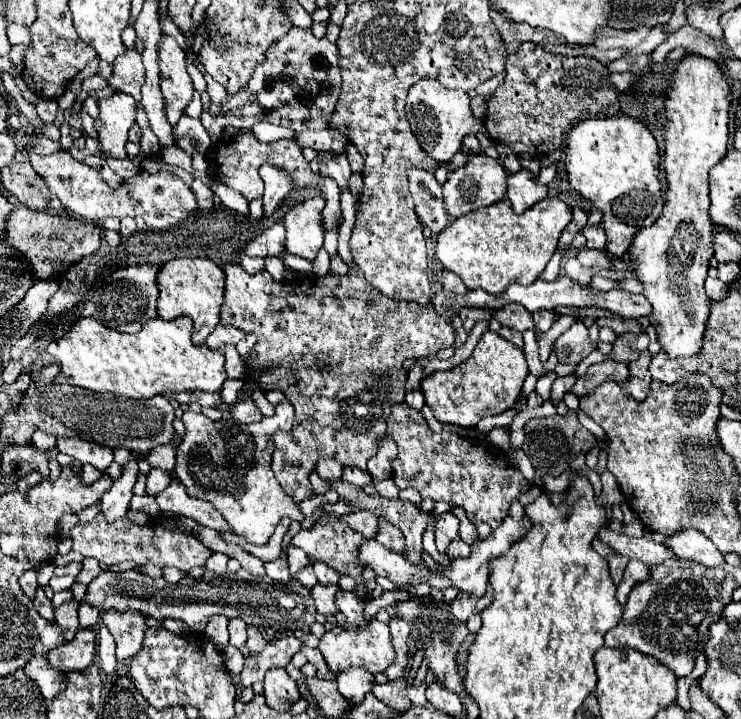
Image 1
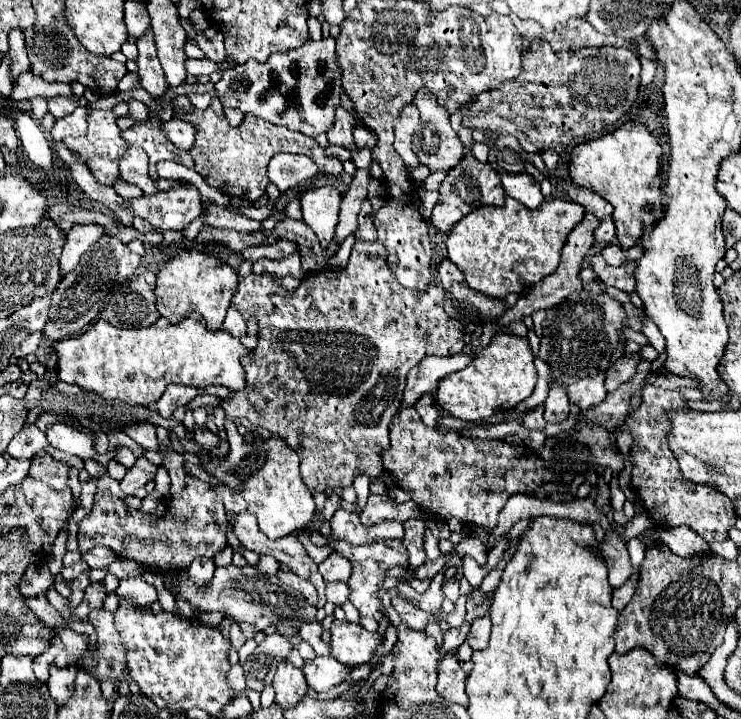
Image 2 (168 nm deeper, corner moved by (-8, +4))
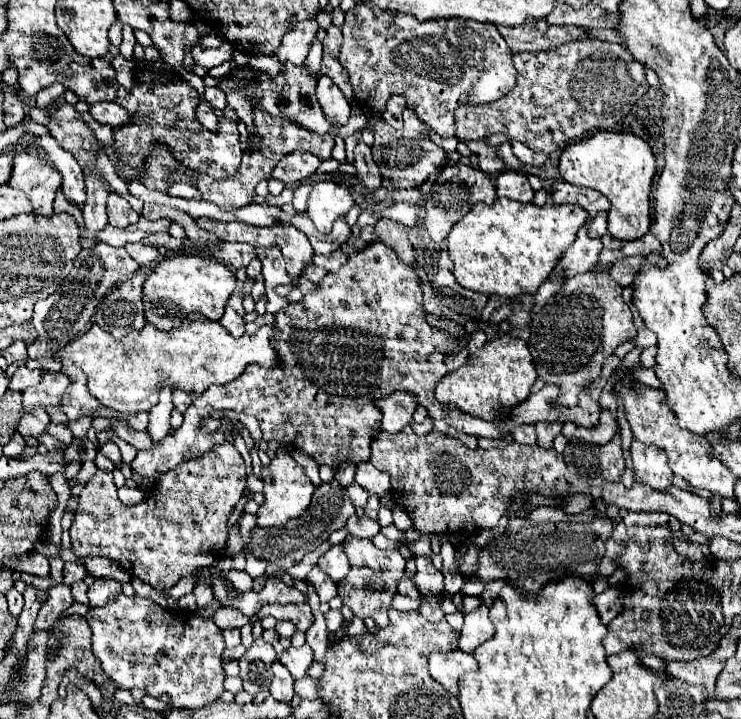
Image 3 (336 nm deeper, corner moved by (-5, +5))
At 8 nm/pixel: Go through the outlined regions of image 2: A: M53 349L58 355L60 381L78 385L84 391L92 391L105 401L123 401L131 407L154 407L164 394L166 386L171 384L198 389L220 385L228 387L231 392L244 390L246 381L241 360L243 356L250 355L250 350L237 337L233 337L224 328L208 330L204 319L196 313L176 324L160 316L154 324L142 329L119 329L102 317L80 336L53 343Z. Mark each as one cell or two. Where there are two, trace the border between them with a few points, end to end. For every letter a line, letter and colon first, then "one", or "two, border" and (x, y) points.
A: one

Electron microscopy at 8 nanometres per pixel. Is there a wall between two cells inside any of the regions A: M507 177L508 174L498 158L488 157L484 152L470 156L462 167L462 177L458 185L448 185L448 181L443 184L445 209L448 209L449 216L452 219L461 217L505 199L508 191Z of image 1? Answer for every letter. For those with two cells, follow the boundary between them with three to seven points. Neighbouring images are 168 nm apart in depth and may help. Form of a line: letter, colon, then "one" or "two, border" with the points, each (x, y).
A: one

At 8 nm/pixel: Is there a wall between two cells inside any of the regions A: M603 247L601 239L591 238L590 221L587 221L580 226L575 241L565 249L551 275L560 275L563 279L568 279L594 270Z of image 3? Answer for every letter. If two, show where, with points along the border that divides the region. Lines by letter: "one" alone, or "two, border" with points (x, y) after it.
A: one

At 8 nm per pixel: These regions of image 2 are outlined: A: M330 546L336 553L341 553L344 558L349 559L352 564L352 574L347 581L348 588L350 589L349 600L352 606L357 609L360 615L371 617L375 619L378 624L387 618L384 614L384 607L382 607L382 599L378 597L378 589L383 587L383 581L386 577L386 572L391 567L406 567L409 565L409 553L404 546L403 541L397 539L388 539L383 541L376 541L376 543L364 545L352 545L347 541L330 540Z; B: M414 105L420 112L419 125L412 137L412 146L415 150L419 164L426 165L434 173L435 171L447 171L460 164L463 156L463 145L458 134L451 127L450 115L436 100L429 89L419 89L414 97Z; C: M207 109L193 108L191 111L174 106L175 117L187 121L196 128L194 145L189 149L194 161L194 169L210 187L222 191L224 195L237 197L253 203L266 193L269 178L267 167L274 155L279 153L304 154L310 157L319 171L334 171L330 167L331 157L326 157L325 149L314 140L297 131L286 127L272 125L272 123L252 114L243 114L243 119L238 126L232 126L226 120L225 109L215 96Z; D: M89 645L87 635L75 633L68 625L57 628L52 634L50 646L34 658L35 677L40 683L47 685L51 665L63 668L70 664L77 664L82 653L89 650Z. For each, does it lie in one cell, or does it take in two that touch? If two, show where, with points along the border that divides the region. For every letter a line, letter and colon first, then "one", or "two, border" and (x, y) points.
A: one
B: one
C: one
D: one

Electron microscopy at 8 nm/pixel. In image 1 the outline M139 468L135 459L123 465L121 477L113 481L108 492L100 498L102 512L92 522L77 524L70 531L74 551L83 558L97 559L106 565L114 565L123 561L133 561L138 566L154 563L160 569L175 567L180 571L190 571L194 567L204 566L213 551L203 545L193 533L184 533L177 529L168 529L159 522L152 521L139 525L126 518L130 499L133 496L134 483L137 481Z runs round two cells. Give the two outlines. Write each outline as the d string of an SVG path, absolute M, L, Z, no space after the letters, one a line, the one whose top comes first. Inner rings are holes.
M135 459L130 460L123 465L121 477L113 481L108 492L104 492L100 498L101 515L107 522L116 522L120 518L126 518L138 473L137 462Z
M99 514L92 522L77 524L70 531L74 551L83 558L97 559L106 565L114 565L123 561L133 561L138 566L154 563L160 569L175 567L180 571L190 571L194 567L204 566L213 551L203 545L193 533L184 533L177 529L168 529L159 522L152 521L139 525L130 521L129 518L120 518L116 522L107 522L104 516Z

